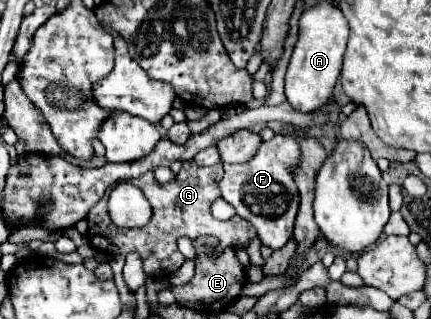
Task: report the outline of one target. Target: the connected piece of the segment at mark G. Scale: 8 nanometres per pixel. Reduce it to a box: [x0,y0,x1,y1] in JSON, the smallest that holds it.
[86,162,256,276]

